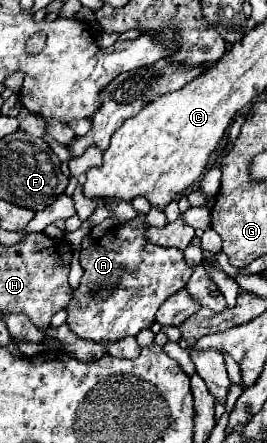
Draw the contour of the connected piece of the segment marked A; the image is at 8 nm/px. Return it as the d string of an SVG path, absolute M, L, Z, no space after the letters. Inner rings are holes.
M137 213L135 219L121 225L121 233L109 233L91 247L81 249L83 277L65 309L65 323L77 337L111 345L129 335L137 335L141 329L151 327L161 303L189 281L193 271L185 263L183 253L149 243L145 239L147 229L145 215Z

